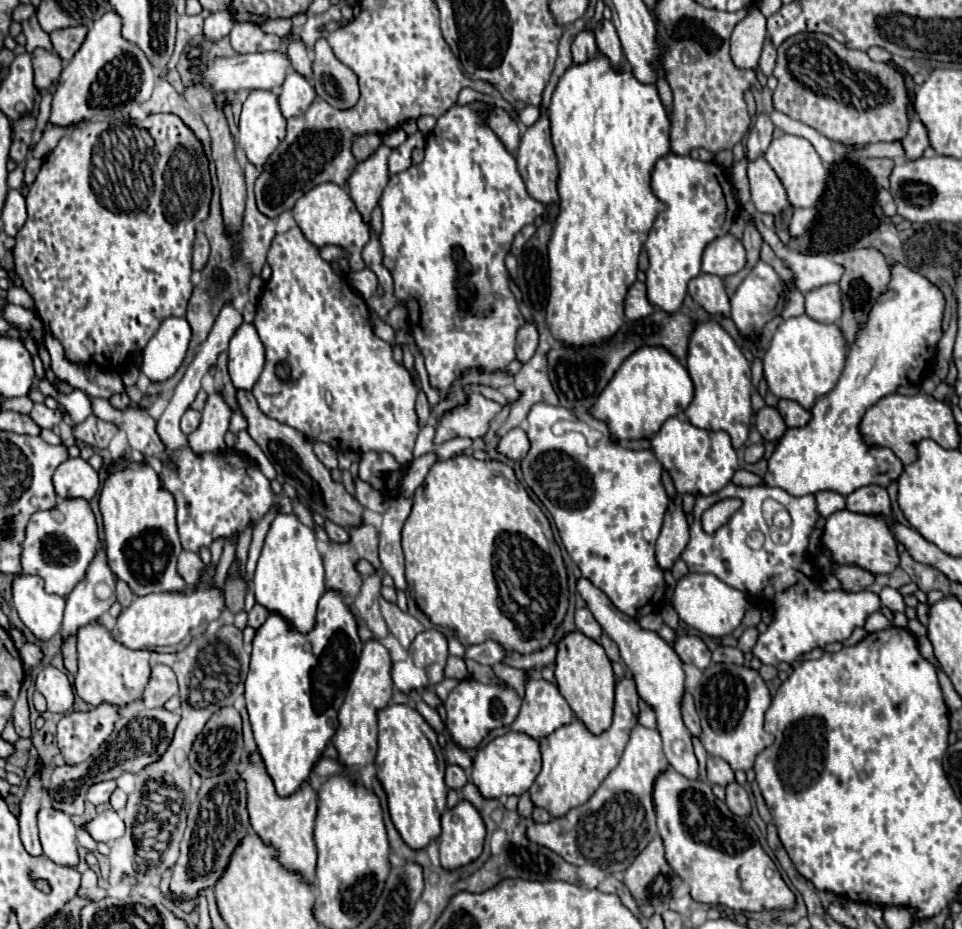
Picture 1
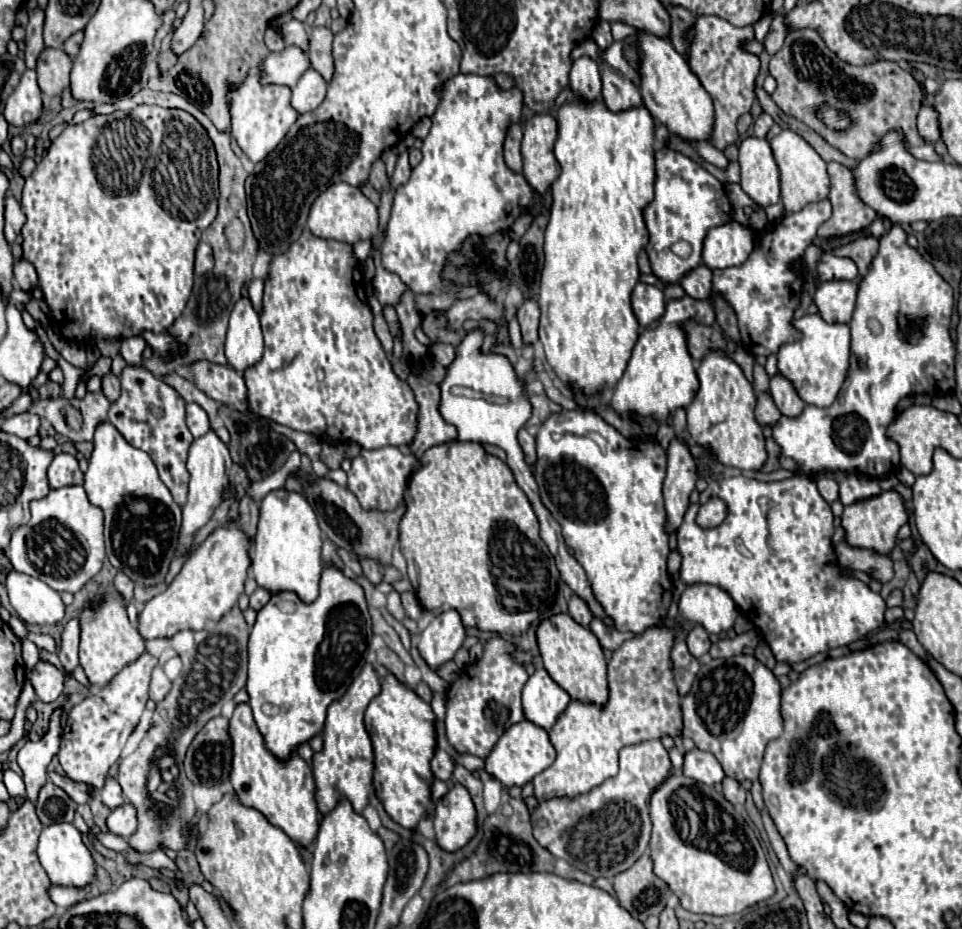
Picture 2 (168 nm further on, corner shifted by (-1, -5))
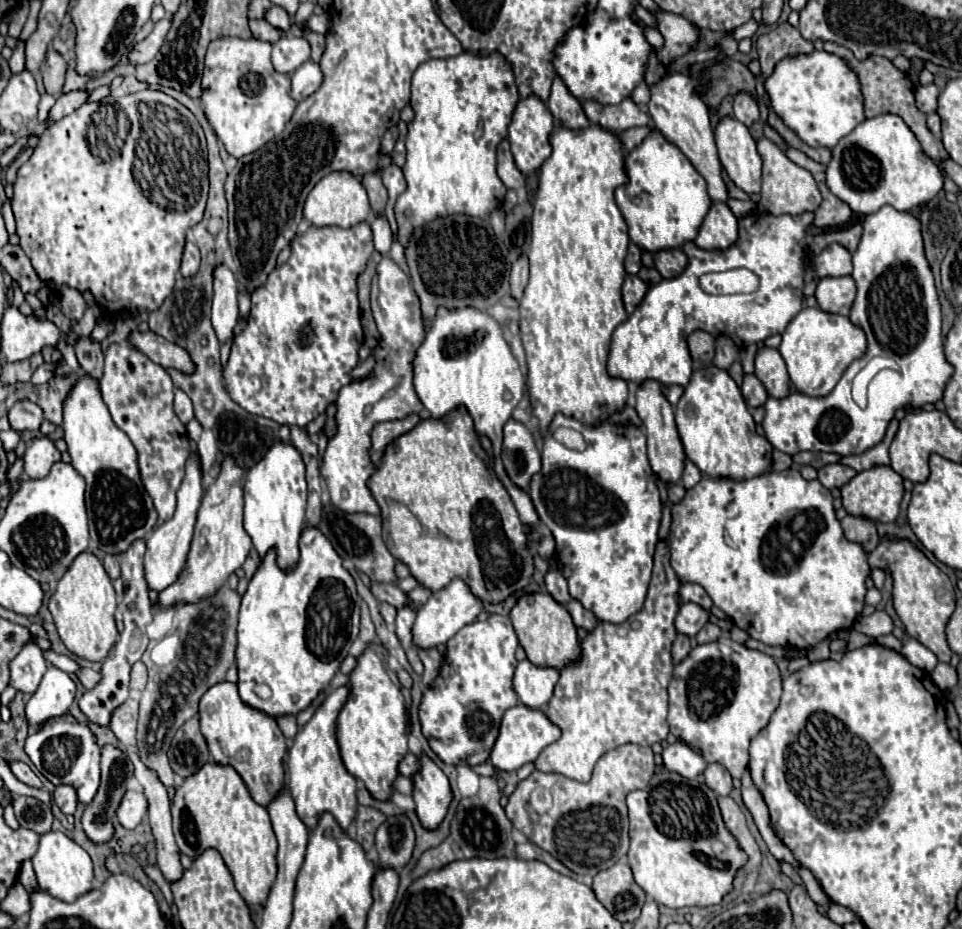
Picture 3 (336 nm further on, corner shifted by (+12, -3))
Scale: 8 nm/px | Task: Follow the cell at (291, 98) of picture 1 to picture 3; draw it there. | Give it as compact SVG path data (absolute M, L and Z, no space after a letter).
M307 61L303 63L293 75L291 75L291 97L295 101L301 101L305 97L309 97L311 93L317 91L317 87L321 85L321 69L319 63Z

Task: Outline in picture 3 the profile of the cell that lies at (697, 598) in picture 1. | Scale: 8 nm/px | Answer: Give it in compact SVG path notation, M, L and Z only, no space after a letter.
M683 583L681 585L681 589L679 589L679 603L695 603L695 605L703 607L705 611L711 611L711 607L713 607L711 597L697 583Z

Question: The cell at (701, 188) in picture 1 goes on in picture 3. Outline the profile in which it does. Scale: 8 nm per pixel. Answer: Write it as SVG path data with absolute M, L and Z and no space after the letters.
M653 131L627 157L629 183L615 191L615 201L629 225L631 241L649 253L681 249L697 237L697 231L711 209L705 179L695 171L691 161L669 143L659 131Z

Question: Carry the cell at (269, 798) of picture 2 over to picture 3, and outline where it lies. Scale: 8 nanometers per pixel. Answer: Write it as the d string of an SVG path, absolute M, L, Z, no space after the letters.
M227 681L217 683L217 687L211 687L201 697L199 717L201 733L207 739L215 763L233 767L245 781L253 801L261 807L269 807L269 803L285 789L285 757L289 749L277 721L265 719L265 715L257 715L257 711L249 711L249 707L241 703L237 685Z

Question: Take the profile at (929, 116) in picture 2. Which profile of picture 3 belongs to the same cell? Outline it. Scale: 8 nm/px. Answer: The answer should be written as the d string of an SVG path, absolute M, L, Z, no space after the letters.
M931 83L927 87L917 87L915 89L915 105L921 113L925 115L931 115L935 109L937 109L937 95L939 95L939 89Z

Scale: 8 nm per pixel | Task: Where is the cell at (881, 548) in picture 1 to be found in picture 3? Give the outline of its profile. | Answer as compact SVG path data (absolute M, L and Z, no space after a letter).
M873 467L861 471L841 489L843 509L853 517L867 517L875 523L893 523L899 515L899 503L903 497L903 479L891 467Z

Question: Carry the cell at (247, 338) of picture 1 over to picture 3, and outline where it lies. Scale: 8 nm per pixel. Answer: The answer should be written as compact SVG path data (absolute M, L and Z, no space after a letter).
M227 265L215 269L215 297L213 297L213 329L219 343L227 343L235 335L239 323L239 303L237 303L237 281Z

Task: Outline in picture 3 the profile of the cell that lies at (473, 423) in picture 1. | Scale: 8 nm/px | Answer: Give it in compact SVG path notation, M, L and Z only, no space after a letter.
M409 415L405 419L399 419L399 421L387 421L387 423L377 423L371 431L371 459L375 465L381 463L383 455L385 455L385 449L389 443L393 443L397 437L409 433L417 423L421 421L419 415Z

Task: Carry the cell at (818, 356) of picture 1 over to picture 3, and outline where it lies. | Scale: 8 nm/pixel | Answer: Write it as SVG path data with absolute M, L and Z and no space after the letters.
M805 307L789 323L779 353L787 363L791 387L809 397L825 397L833 391L851 361L865 353L865 333L843 315L829 315L819 307Z

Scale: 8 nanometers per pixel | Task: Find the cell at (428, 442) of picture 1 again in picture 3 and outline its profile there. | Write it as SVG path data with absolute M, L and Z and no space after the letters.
M383 257L377 265L377 287L379 297L373 305L373 317L381 333L381 341L375 349L375 369L371 377L343 387L337 397L337 435L329 439L323 457L321 473L329 485L331 503L349 513L371 513L379 515L379 505L367 487L369 477L375 473L369 449L369 433L379 421L405 419L411 413L423 413L423 405L413 389L413 359L419 345L425 339L425 321L421 317L419 299L413 293L409 277L389 259Z

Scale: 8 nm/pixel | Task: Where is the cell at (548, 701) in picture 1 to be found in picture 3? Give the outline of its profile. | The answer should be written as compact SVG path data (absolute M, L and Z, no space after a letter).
M529 659L521 661L515 669L513 689L519 703L529 709L543 709L553 697L559 671L553 667L535 667Z

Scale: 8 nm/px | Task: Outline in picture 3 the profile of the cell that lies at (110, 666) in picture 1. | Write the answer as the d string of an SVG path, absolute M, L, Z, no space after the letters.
M85 551L73 561L73 567L61 577L57 591L49 601L49 611L57 625L59 637L69 649L69 653L87 659L87 661L103 661L119 639L119 631L115 625L117 599L111 579L107 577L101 561Z

